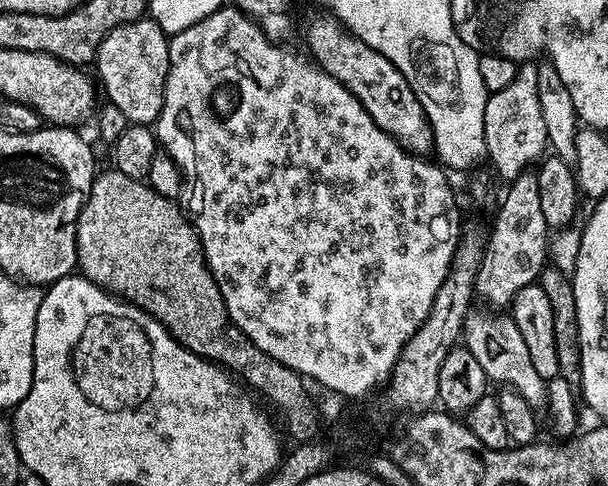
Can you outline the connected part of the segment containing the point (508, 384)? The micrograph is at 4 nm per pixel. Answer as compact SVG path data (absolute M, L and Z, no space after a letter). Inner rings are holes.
M476 309L465 317L463 346L476 358L478 365L482 365L482 373L486 373L489 381L501 383L501 388L517 391L532 408L543 408L548 402L548 384L534 370L530 352L526 350L526 340L522 338L518 325L512 320L511 314L484 311Z

